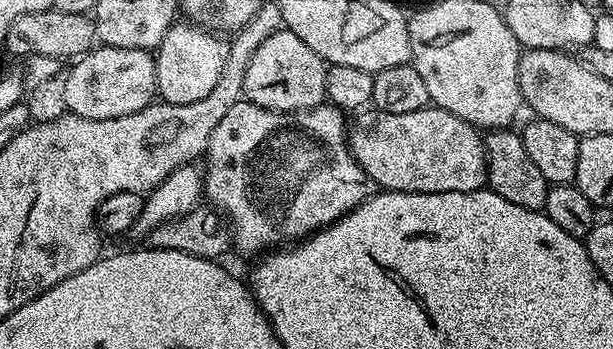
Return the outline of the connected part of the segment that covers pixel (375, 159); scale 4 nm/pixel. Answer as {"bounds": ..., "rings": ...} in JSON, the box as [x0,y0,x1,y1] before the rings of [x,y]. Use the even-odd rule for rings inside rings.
{"bounds":[348,105,487,193],"rings":[[[433,105],[408,113],[366,109],[355,119],[358,120],[355,123],[353,120],[348,127],[348,146],[371,184],[387,191],[408,193],[468,193],[487,186],[486,145],[479,128],[468,121]]]}

